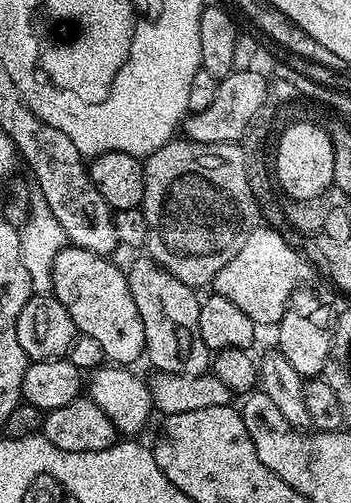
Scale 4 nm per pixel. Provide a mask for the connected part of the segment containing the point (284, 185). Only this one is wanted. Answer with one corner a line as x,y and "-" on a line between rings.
296,121
285,127
287,129
279,137
277,134
276,148
272,153
277,188
282,188
286,192
285,196
292,201
316,199
316,195
327,192
334,184
332,139
321,124
312,121

